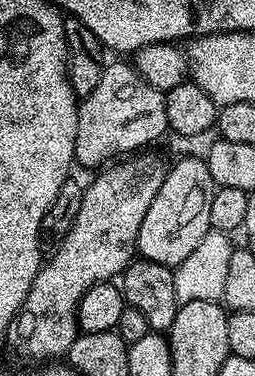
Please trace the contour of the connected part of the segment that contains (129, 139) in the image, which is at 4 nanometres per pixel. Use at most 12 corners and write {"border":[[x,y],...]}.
{"border":[[109,62],[79,100],[75,162],[100,169],[169,134],[164,96]]}

